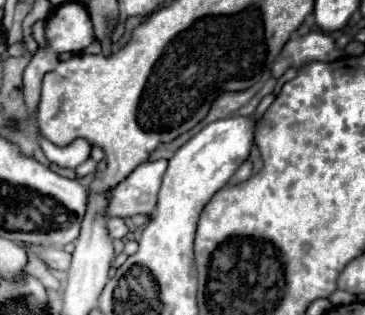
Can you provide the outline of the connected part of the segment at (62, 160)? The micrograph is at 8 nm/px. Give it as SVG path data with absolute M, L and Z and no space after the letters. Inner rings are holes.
M39 136L39 138L41 138L39 142L41 142L41 148L43 148L47 160L53 162L53 164L57 164L57 166L61 166L61 168L77 168L91 154L91 144L87 140L81 140L81 138L75 140L69 146L63 146L63 148L51 144L43 136Z

